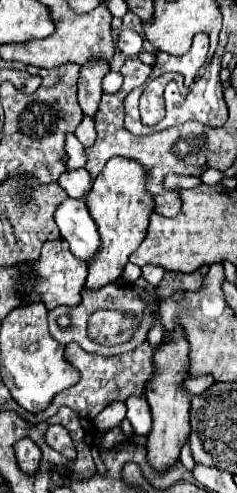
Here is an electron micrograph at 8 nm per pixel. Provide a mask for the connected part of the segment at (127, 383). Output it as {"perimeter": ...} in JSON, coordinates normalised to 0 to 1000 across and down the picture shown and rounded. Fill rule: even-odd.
{"perimeter":[[[608,692],[565,712],[481,720],[481,724],[388,720],[388,716],[363,716],[346,704],[321,704],[321,696],[287,696],[278,700],[278,728],[338,753],[346,769],[312,785],[245,797],[194,834],[177,834],[160,842],[127,842],[101,830],[68,830],[68,838],[127,858],[169,858],[186,850],[211,850],[245,834],[245,826],[278,822],[278,826],[304,826],[312,834],[329,834],[338,842],[354,842],[354,850],[397,850],[456,817],[532,813],[557,801],[591,805],[608,797],[608,781],[616,781],[624,765],[641,761],[641,716],[650,716],[650,708],[624,692]]]}

